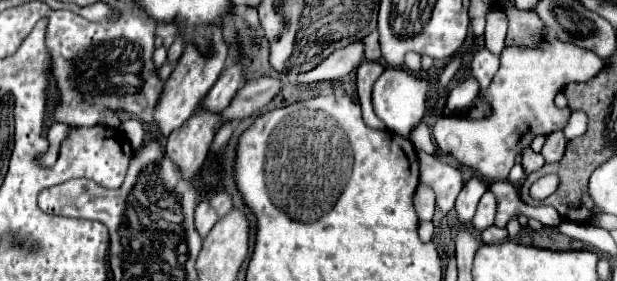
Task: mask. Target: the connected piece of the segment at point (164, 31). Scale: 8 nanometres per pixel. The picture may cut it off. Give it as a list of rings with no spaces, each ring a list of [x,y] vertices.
[[[160,24],[156,29],[156,36],[163,38],[163,45],[169,48],[179,33],[175,24]]]

